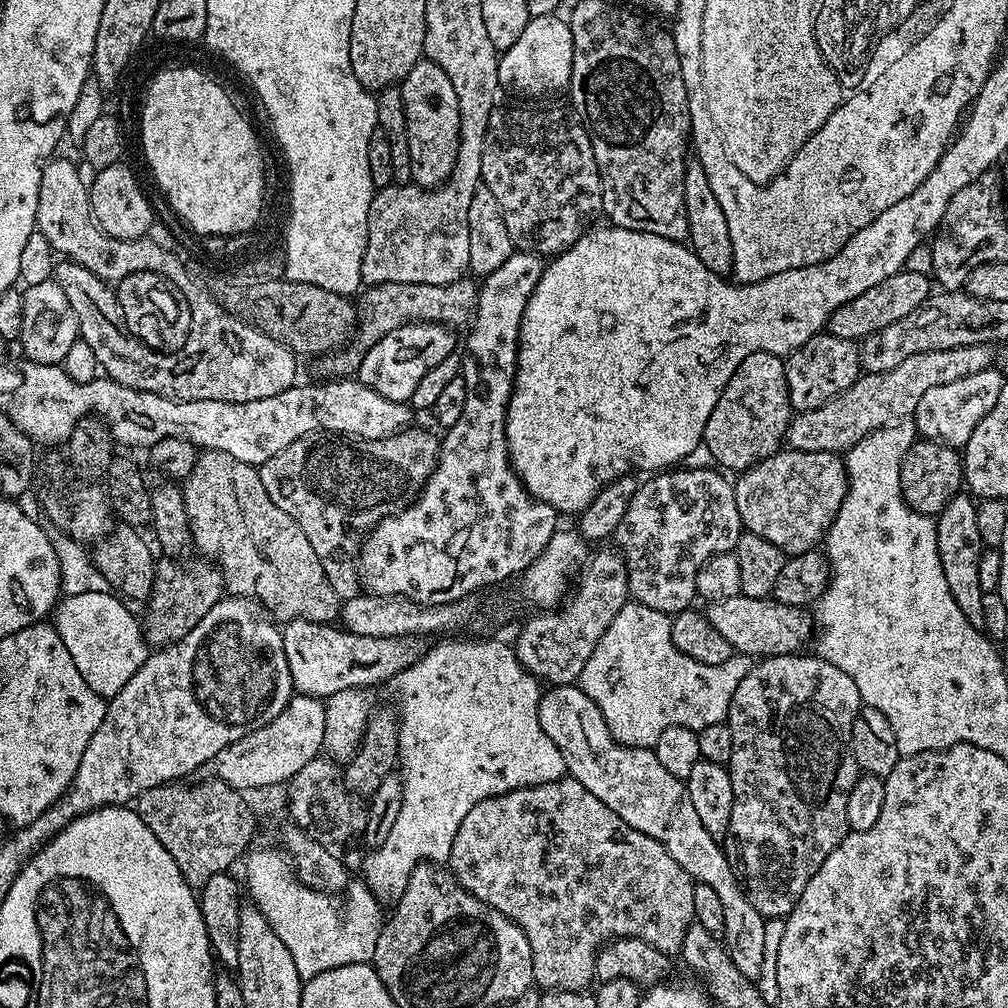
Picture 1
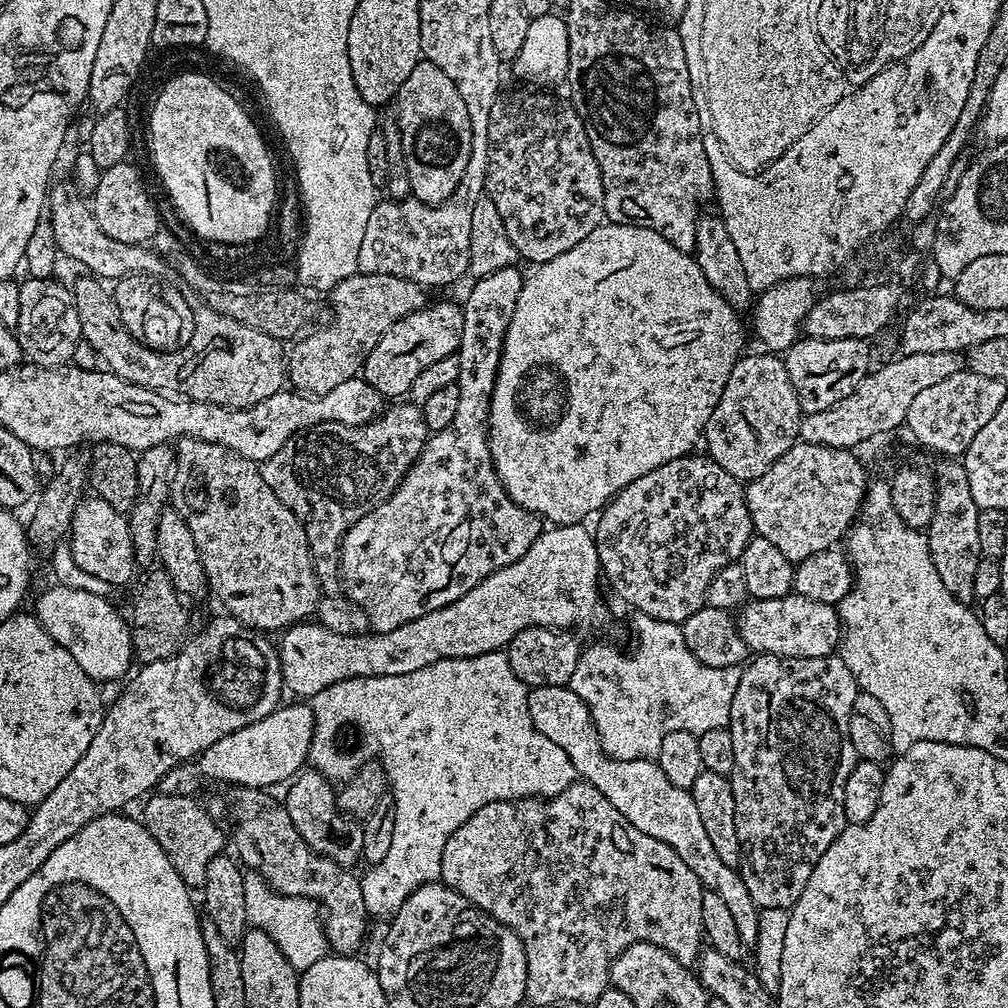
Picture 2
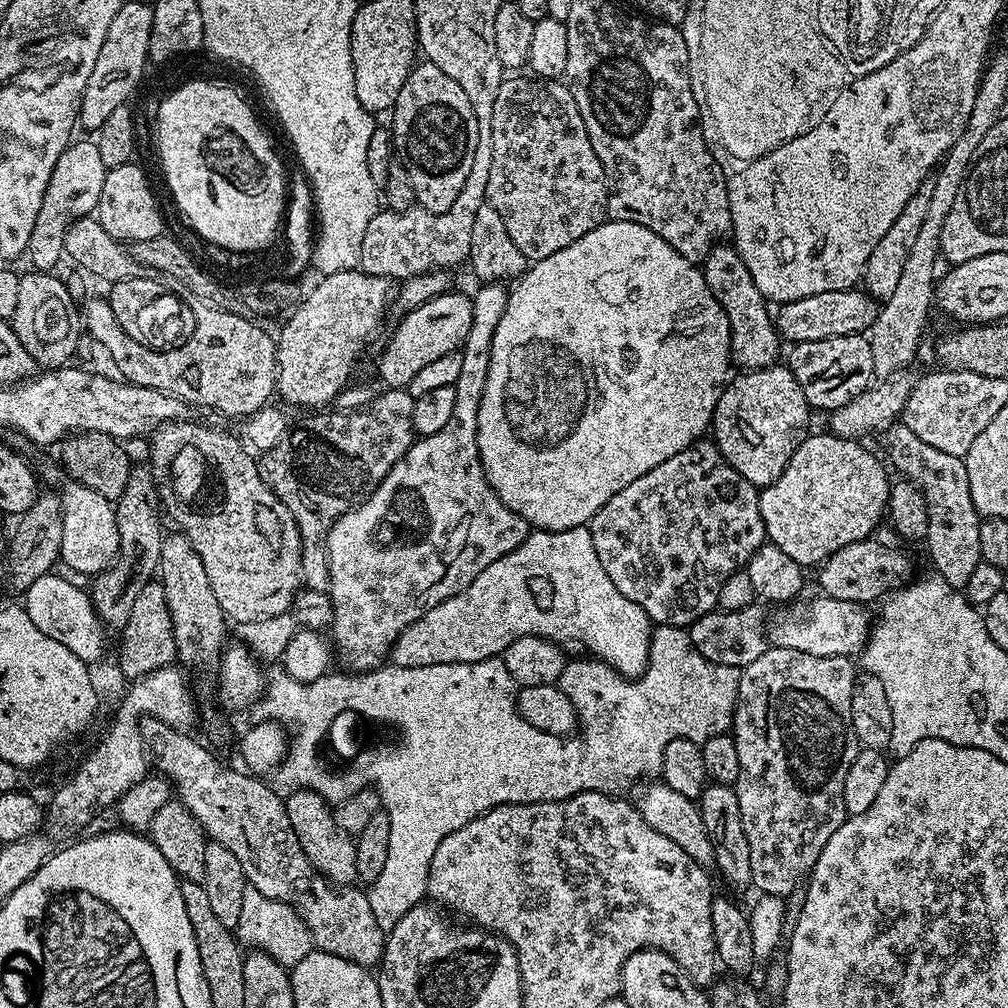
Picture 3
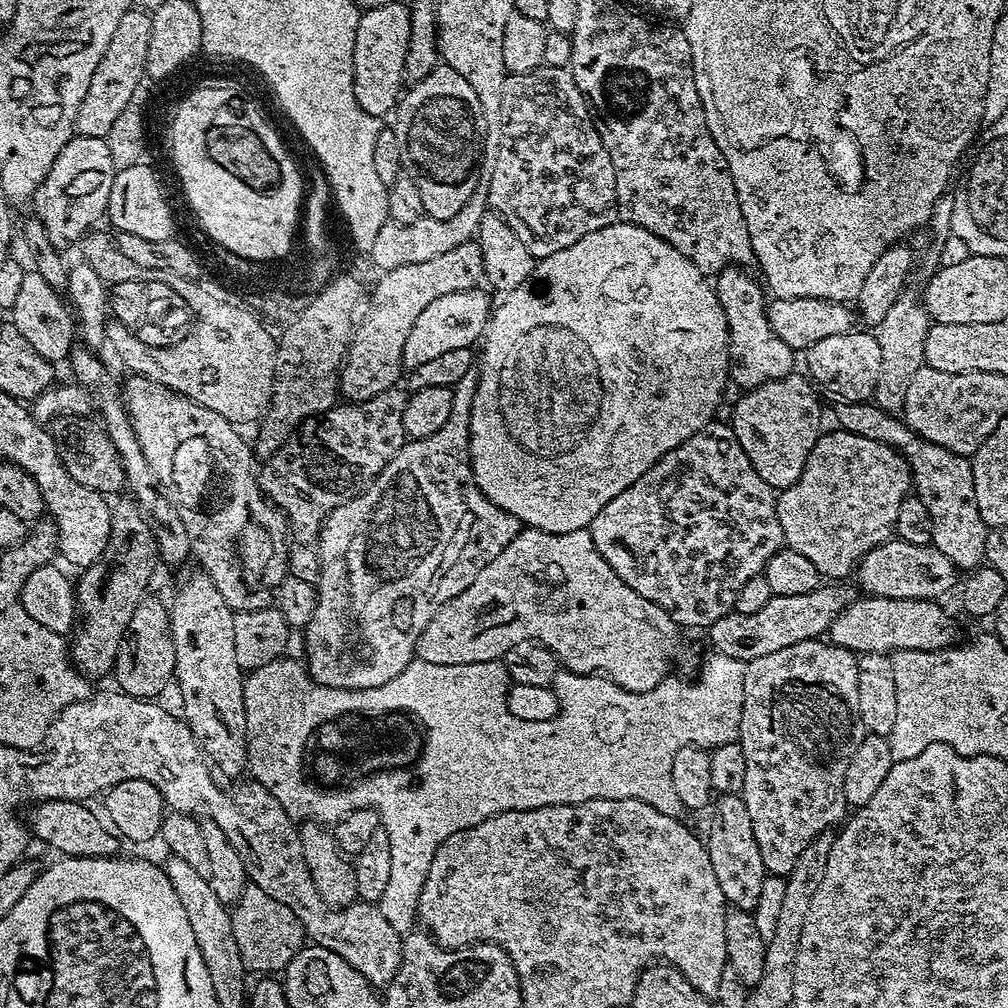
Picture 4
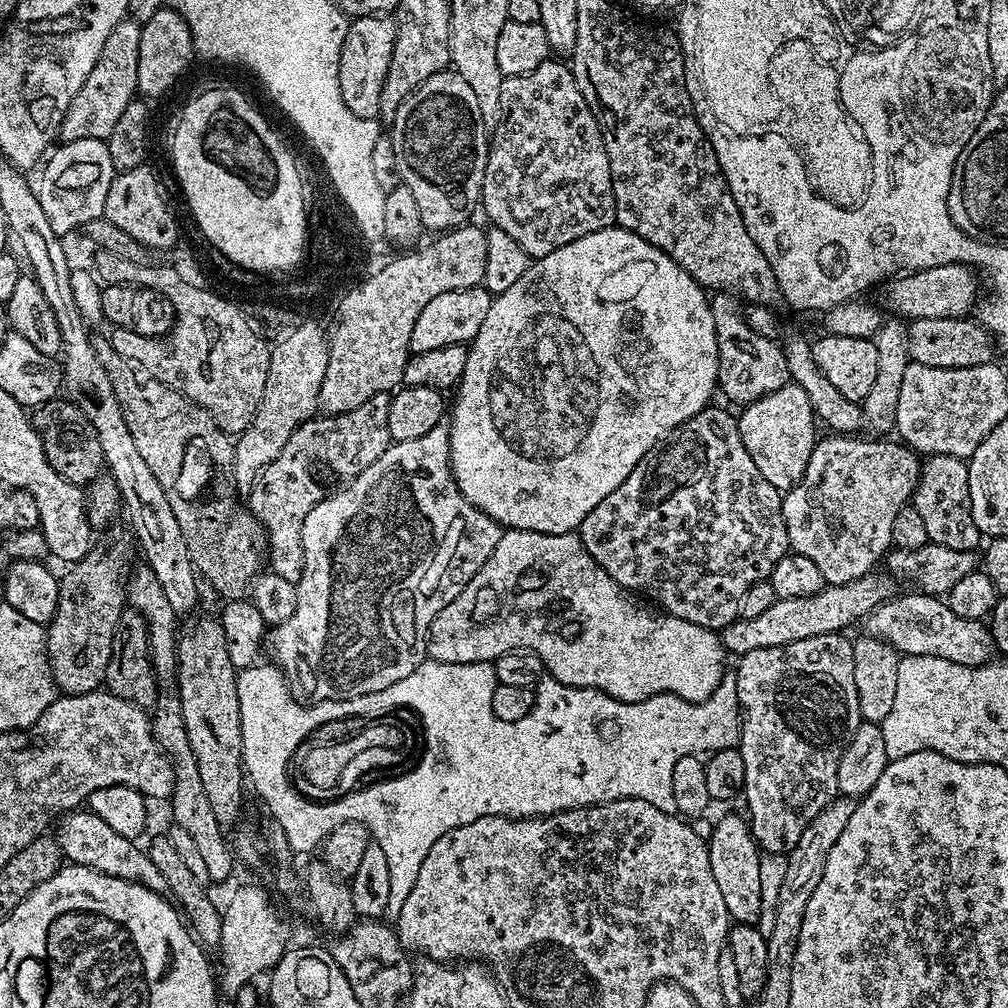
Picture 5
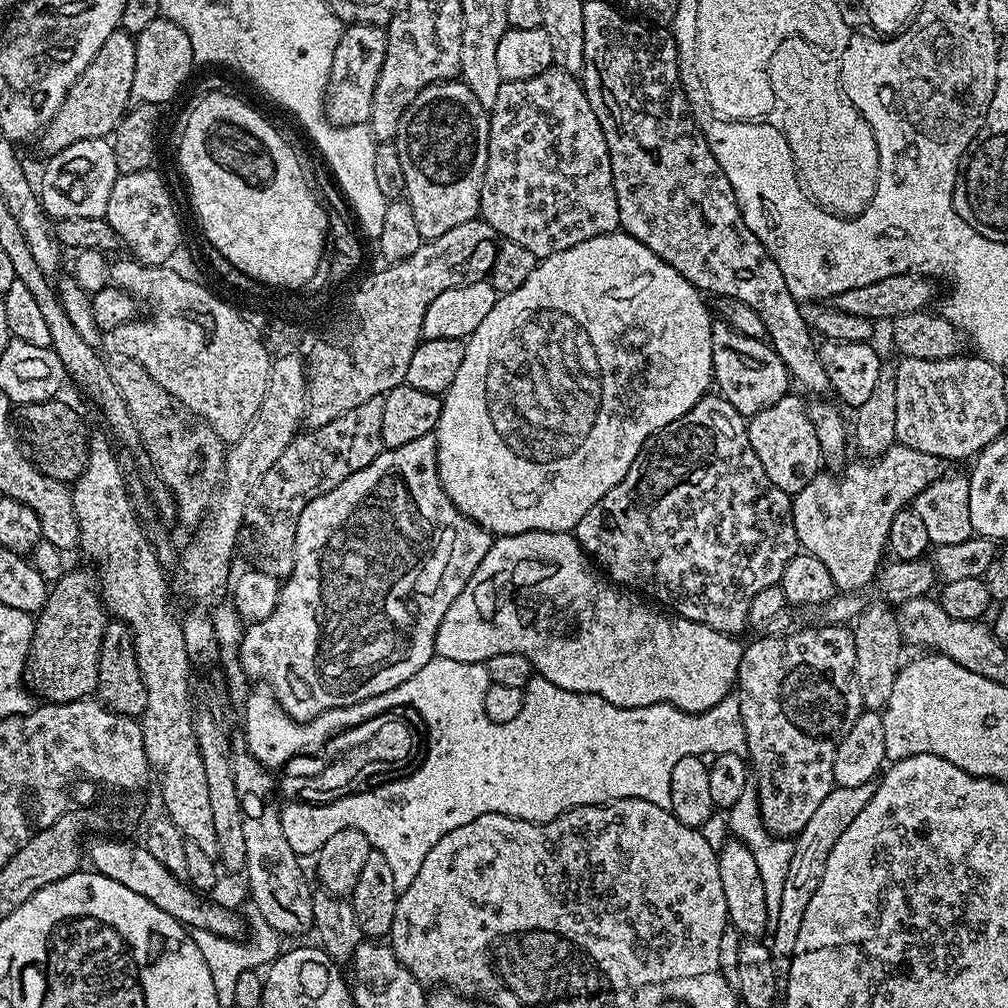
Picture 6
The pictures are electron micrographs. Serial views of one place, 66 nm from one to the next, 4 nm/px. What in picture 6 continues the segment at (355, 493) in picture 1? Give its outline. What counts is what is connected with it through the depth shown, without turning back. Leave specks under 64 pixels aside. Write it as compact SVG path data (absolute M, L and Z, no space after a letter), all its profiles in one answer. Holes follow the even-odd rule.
M383 396L370 398L355 410L341 414L326 426L308 428L292 439L282 450L282 458L262 474L262 482L254 486L244 507L244 528L252 531L256 543L254 567L281 582L294 570L296 557L296 527L302 510L316 496L330 494L334 486L342 486L350 474L358 474L385 447L382 442L382 413L386 406Z

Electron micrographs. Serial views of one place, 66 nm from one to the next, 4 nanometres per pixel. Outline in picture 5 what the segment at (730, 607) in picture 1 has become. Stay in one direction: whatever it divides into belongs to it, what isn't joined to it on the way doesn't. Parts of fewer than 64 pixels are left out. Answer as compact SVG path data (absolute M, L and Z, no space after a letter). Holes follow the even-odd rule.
M909 591L909 596L897 594L878 605L862 621L867 635L884 640L904 656L933 656L958 662L958 666L982 666L992 663L997 655L991 627L984 620L958 618L954 610L939 596L925 596L923 592Z

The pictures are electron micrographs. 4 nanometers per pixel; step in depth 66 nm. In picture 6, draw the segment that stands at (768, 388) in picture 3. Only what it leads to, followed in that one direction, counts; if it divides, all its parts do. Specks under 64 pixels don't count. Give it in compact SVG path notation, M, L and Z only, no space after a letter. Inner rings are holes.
M795 394L778 398L774 406L766 406L766 410L754 414L747 426L750 446L754 446L754 454L758 454L762 470L766 470L766 478L770 478L778 490L789 494L801 492L821 471L820 443L814 422L810 422L808 404Z

